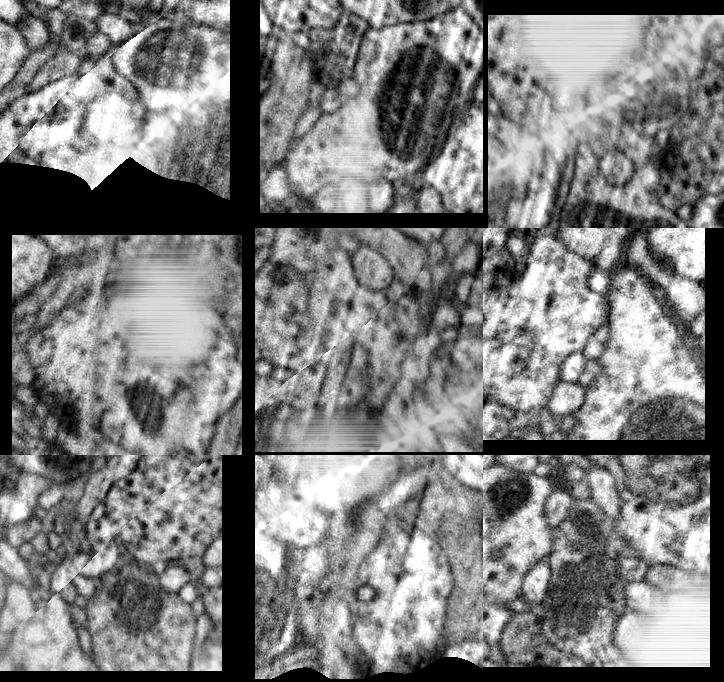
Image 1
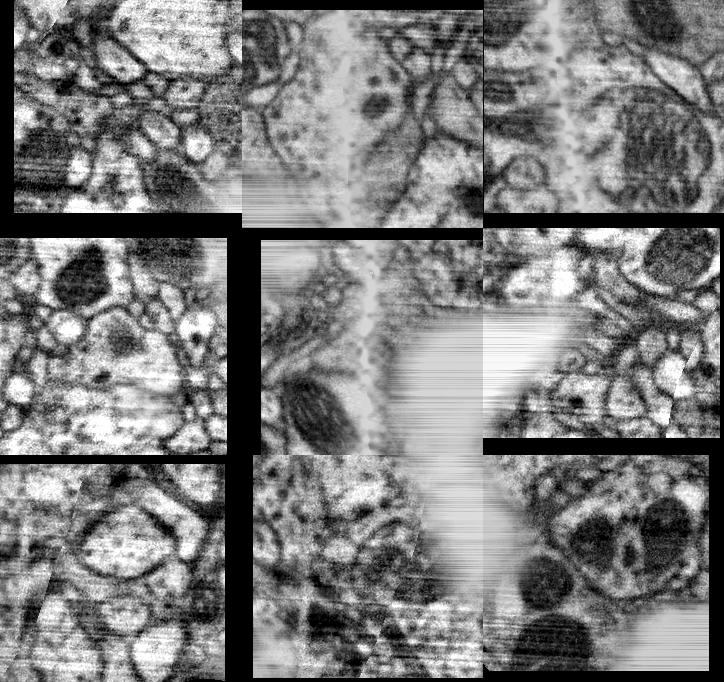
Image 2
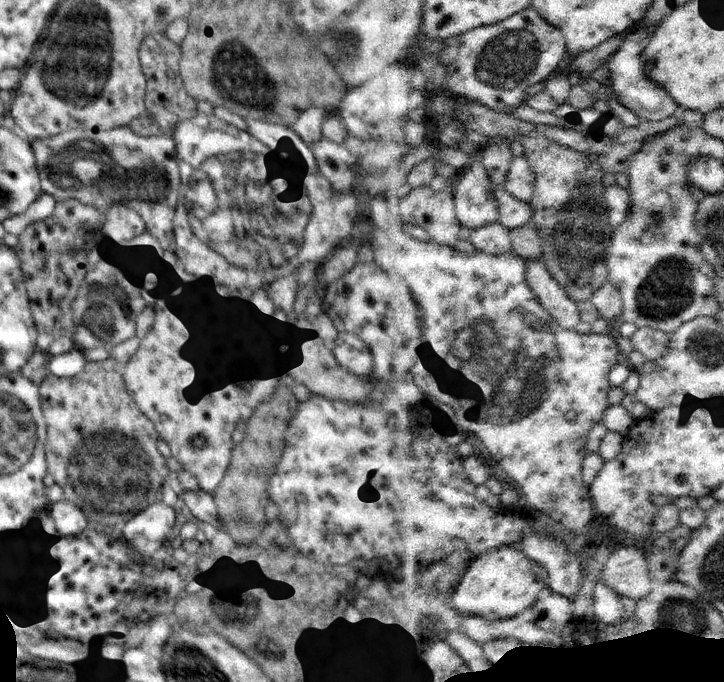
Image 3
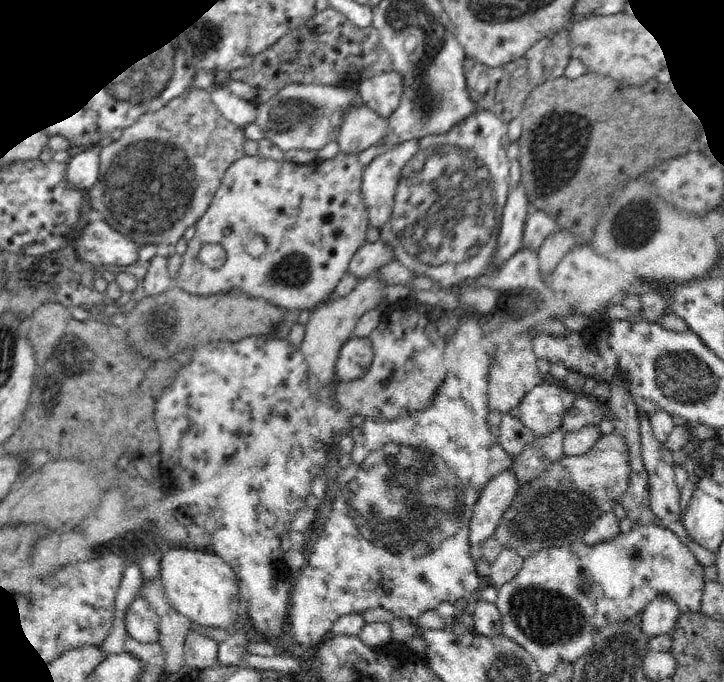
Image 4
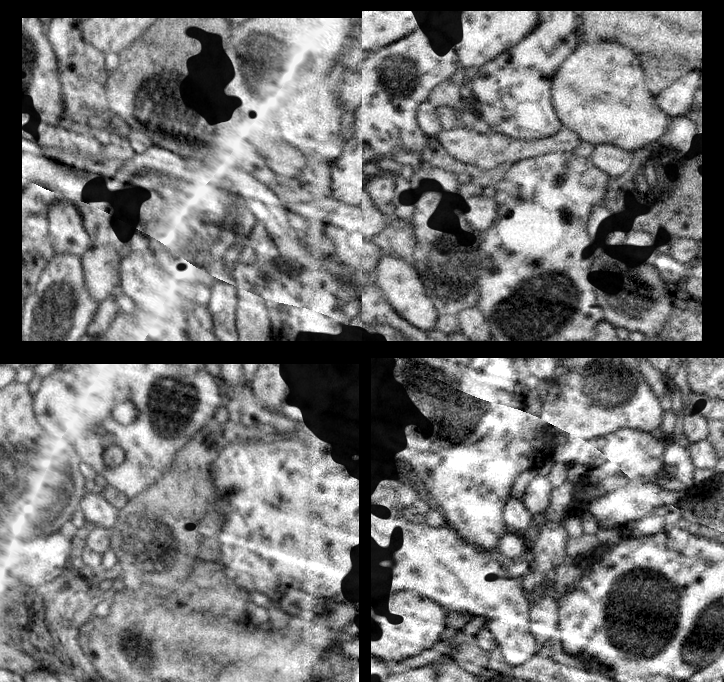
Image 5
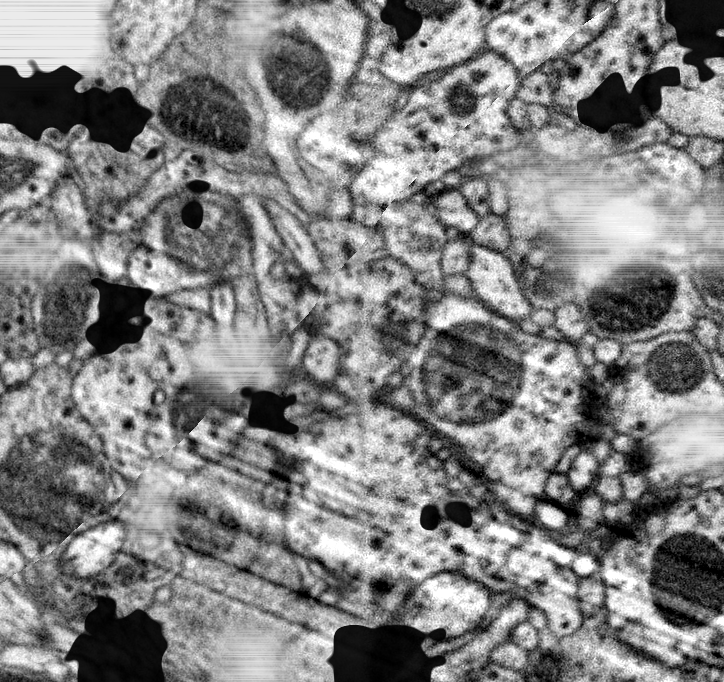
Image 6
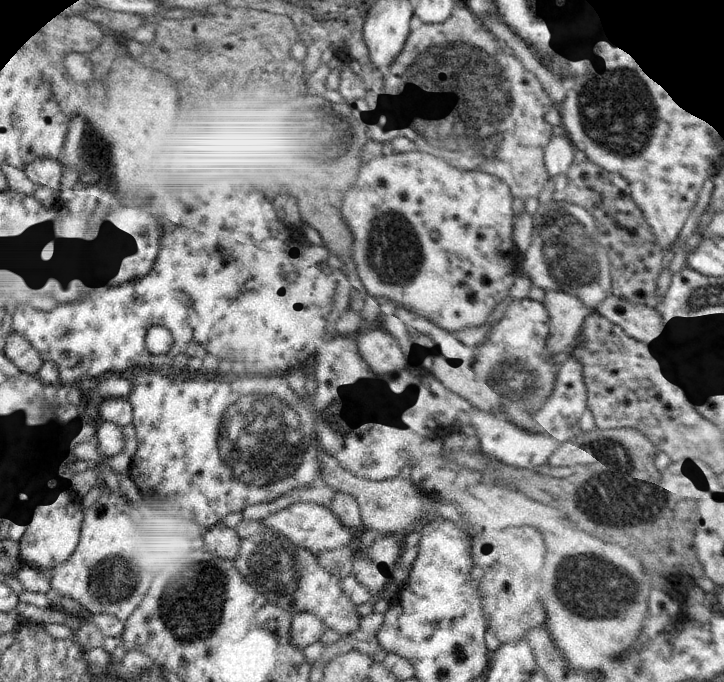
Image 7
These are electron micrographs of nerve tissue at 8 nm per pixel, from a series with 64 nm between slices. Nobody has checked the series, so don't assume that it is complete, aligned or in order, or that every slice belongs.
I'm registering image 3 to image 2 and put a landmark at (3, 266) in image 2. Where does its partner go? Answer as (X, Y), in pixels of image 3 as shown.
(585, 290)

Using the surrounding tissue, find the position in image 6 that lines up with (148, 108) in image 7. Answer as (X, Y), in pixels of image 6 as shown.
(318, 656)

